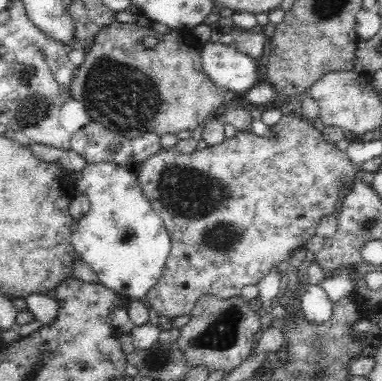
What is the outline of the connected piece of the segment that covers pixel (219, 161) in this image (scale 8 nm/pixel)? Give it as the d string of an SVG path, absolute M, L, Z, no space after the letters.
M283 115L278 122L268 125L270 132L274 134L272 139L257 136L252 132L236 131L231 138L224 138L222 143L206 146L200 151L194 150L189 154L179 154L174 147L166 151L160 150L156 155L145 159L141 163L141 169L136 172L137 180L143 194L148 198L152 208L159 214L170 236L170 253L164 261L164 267L160 279L150 291L146 292L143 299L154 316L164 315L171 320L181 315L189 315L192 311L196 297L204 295L216 295L220 298L240 296L242 287L257 285L263 277L266 277L281 261L288 261L296 249L304 248L310 239L316 235L316 227L321 219L336 213L336 205L340 199L340 191L350 187L354 183L358 167L350 161L347 150L338 150L336 145L326 142L322 138L320 126L316 122L306 121L298 115Z

